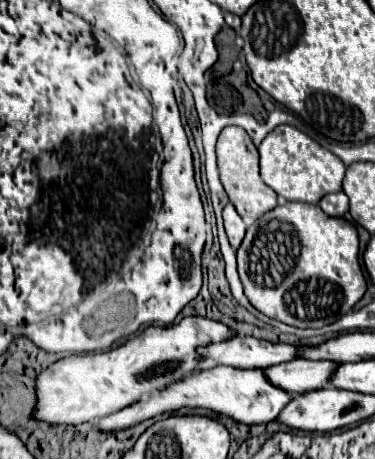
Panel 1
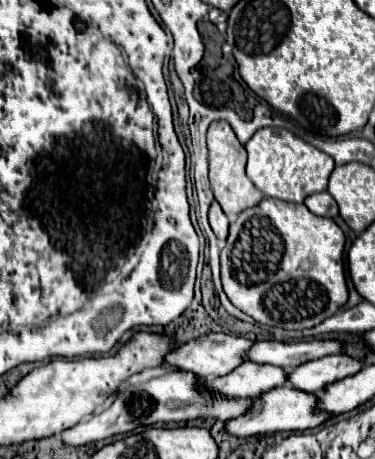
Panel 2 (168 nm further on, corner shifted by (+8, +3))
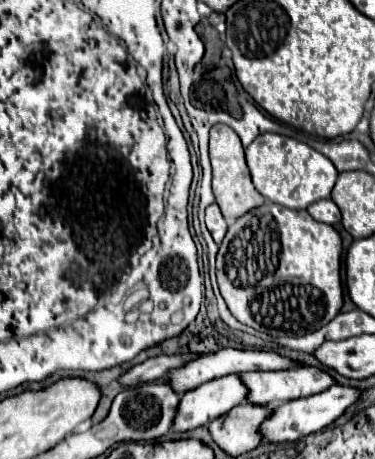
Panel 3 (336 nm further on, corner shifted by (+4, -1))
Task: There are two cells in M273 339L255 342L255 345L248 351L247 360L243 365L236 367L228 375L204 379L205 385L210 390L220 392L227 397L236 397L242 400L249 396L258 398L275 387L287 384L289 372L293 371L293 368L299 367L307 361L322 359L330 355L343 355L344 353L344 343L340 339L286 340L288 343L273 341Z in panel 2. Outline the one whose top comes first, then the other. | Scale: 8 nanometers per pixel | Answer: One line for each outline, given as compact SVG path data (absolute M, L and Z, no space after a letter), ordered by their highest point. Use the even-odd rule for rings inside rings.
M273 339L255 342L248 351L247 360L283 367L291 372L307 361L344 353L344 343L340 339L286 340L288 343Z
M246 360L228 375L204 379L204 383L210 390L244 400L249 396L258 398L275 387L287 384L288 375L283 367Z

